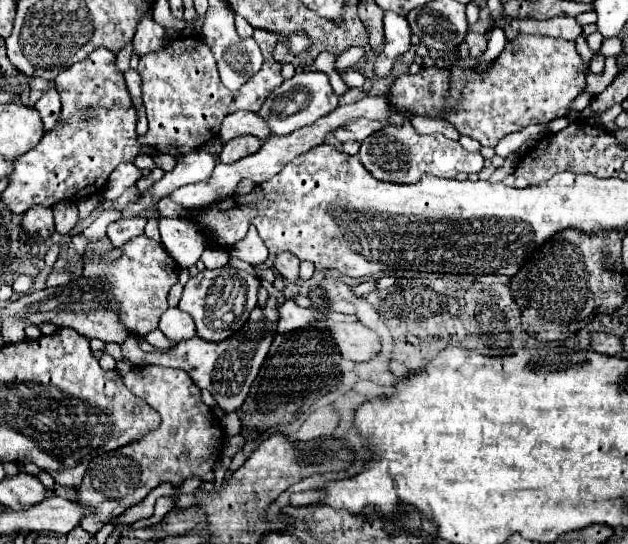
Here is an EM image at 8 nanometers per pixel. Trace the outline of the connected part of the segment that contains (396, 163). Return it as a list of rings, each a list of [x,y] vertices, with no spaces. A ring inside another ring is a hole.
[[[410,122],[408,126],[402,126],[402,128],[386,126],[382,134],[372,134],[370,138],[366,138],[360,146],[358,158],[374,178],[386,180],[386,182],[416,182],[422,174],[454,178],[458,172],[478,174],[484,168],[482,154],[472,154],[464,150],[460,142],[448,140],[442,134],[420,136],[414,132]]]

